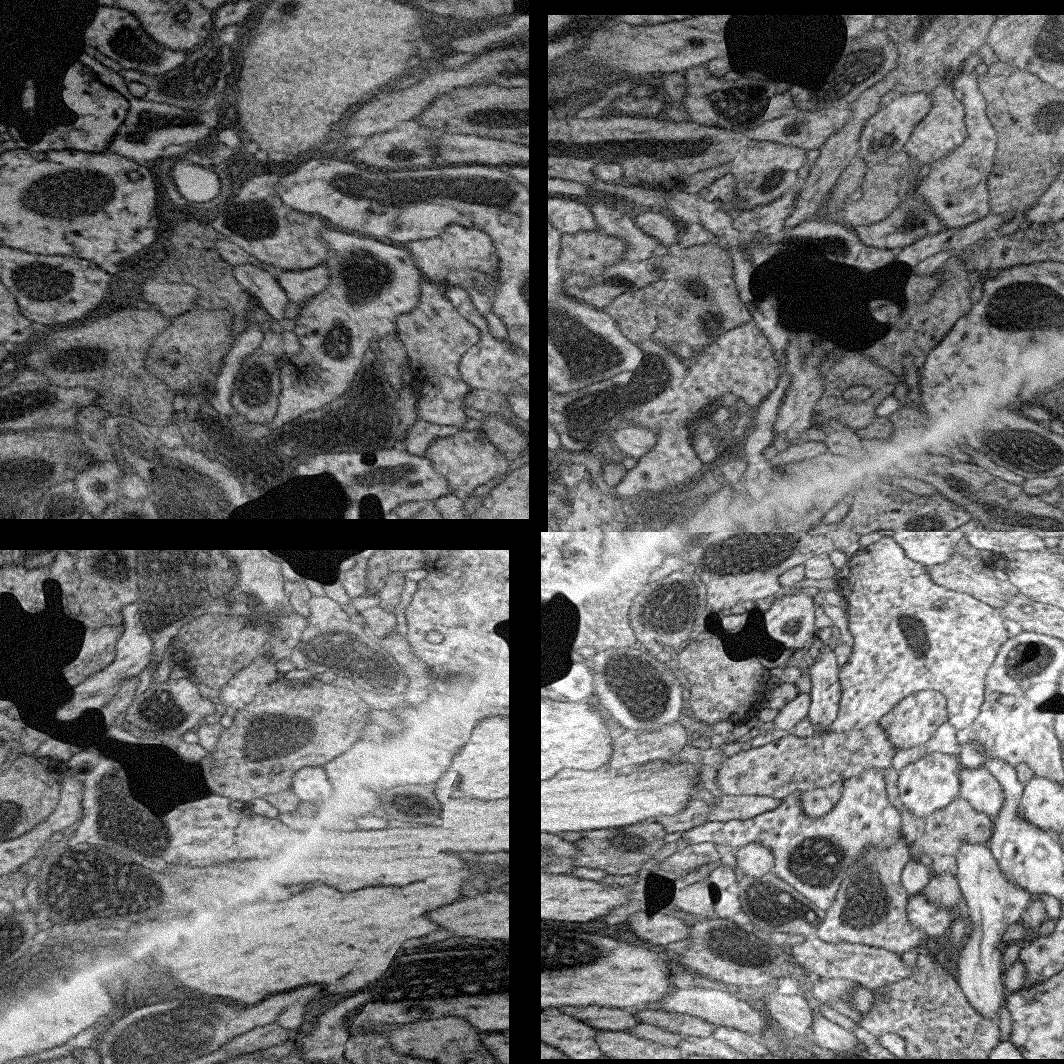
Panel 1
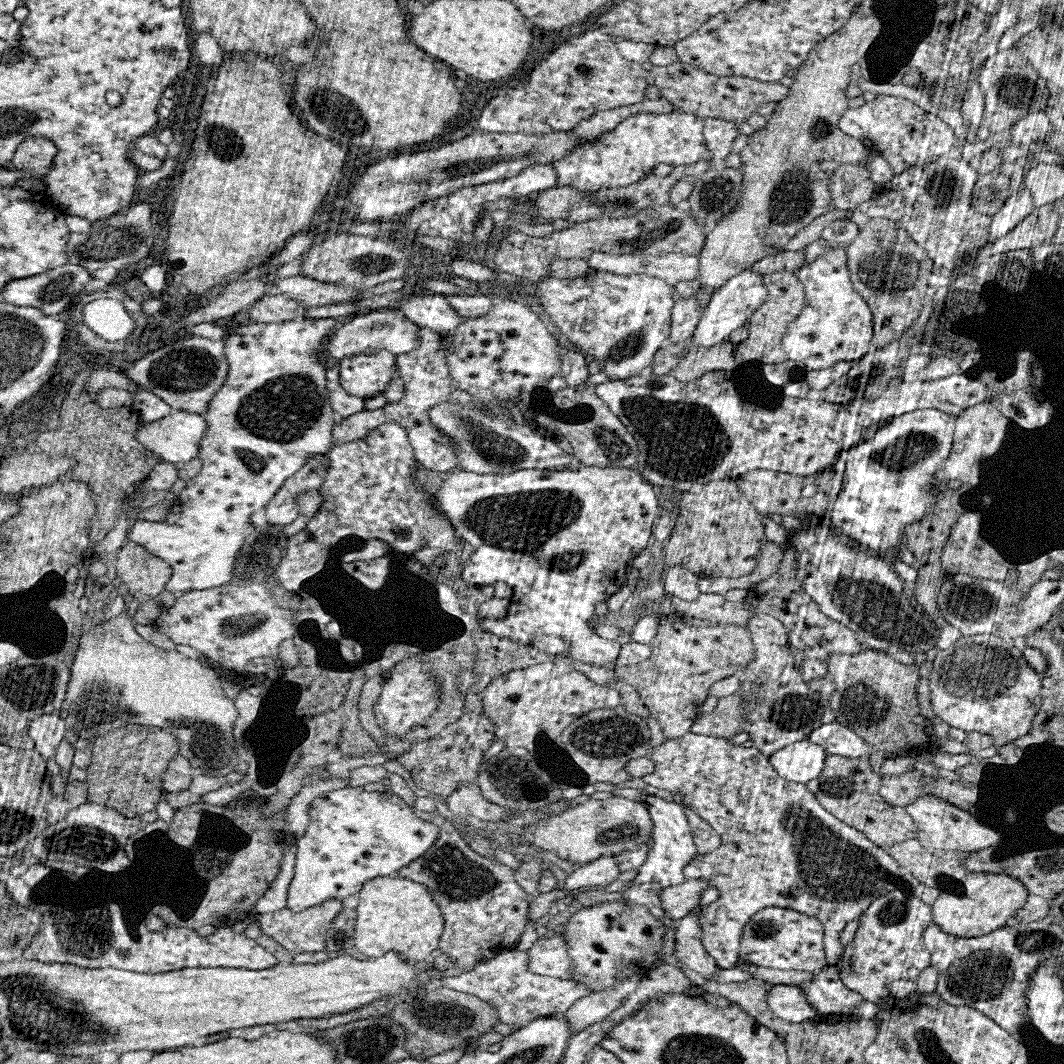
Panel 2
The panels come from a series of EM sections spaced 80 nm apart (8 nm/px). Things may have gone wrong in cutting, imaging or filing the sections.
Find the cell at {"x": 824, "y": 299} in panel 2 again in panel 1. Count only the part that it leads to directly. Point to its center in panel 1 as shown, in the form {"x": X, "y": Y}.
{"x": 957, "y": 185}

